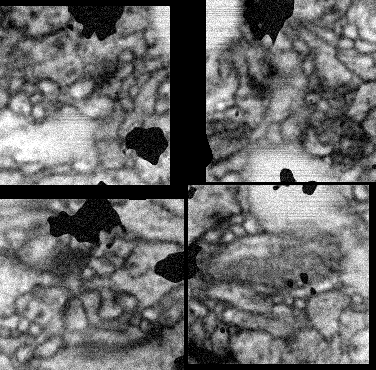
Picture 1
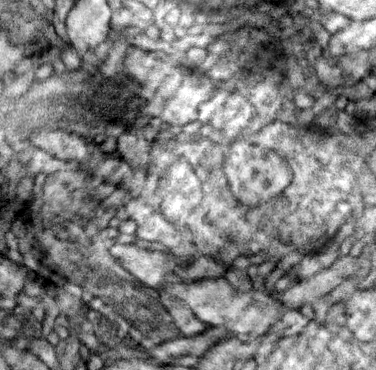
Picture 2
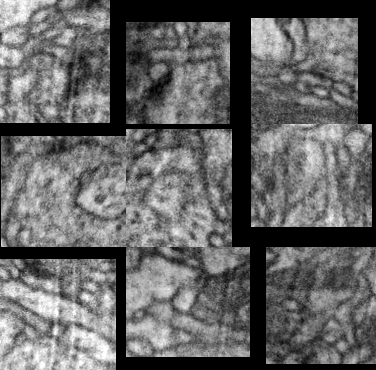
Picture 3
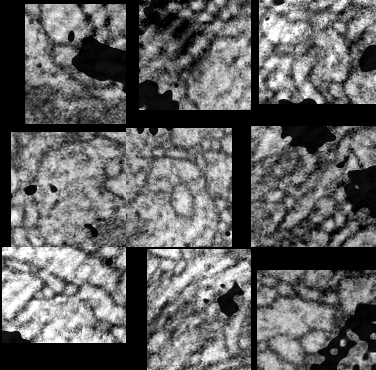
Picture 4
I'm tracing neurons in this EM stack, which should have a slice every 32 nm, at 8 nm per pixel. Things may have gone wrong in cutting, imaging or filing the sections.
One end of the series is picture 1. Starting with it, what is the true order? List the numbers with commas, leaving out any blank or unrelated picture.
1, 2, 3, 4

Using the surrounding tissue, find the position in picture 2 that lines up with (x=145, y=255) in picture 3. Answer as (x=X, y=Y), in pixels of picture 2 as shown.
(x=222, y=281)

